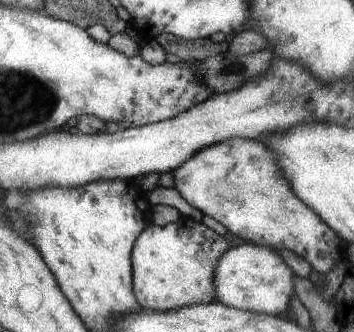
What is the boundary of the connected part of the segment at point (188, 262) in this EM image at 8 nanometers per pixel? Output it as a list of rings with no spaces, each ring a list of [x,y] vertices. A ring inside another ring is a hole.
[[[182,217],[177,222],[158,227],[152,224],[133,245],[133,289],[142,308],[158,311],[210,303],[216,300],[214,274],[228,242],[202,222]]]

